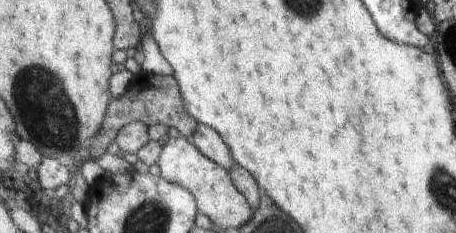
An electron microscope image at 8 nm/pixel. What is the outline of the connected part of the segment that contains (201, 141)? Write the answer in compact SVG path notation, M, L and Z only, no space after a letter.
M198 123L191 141L206 157L221 165L222 168L229 169L234 164L226 144L222 142L216 130Z

